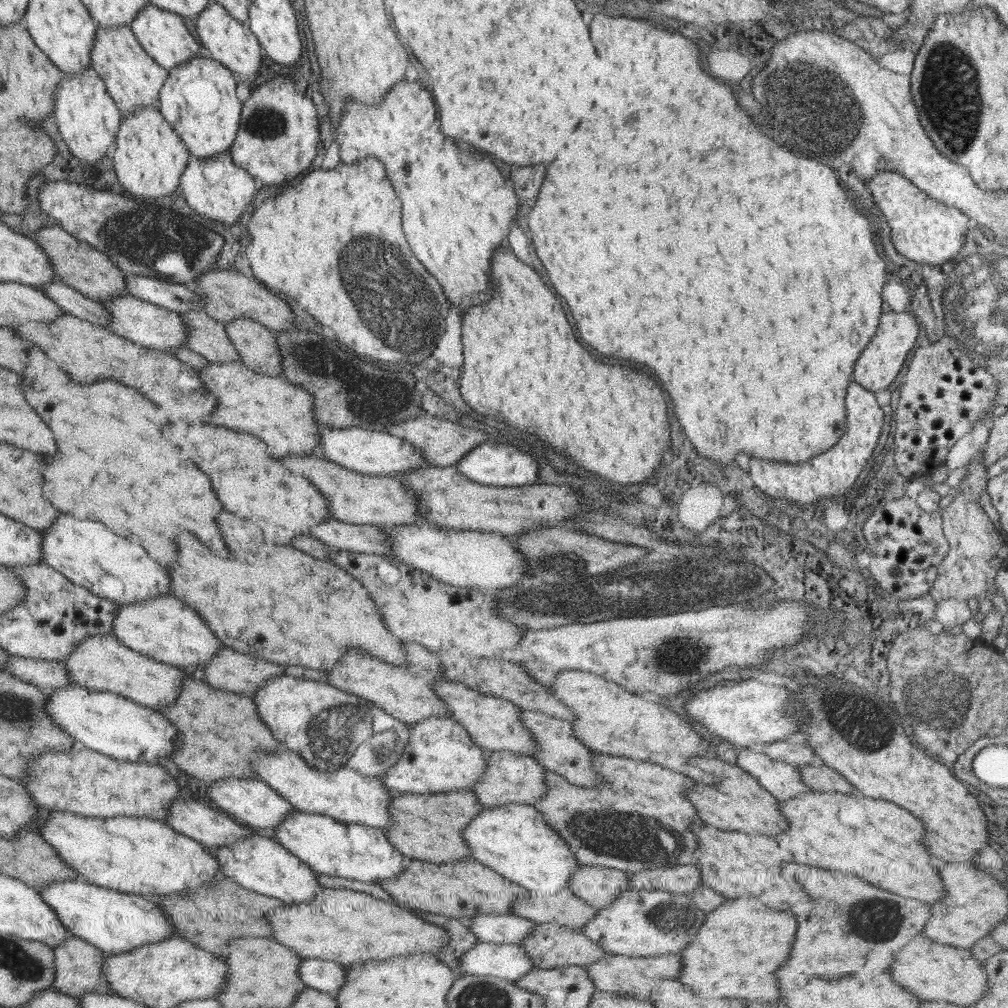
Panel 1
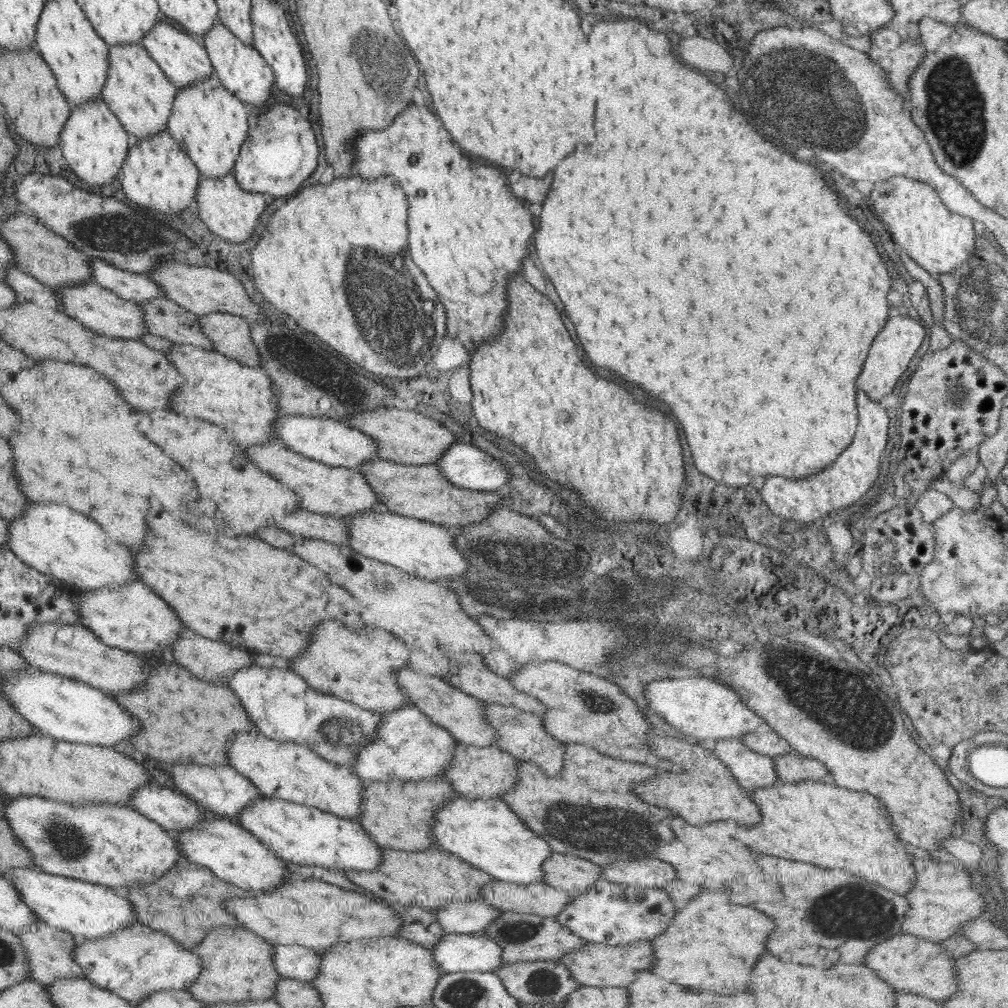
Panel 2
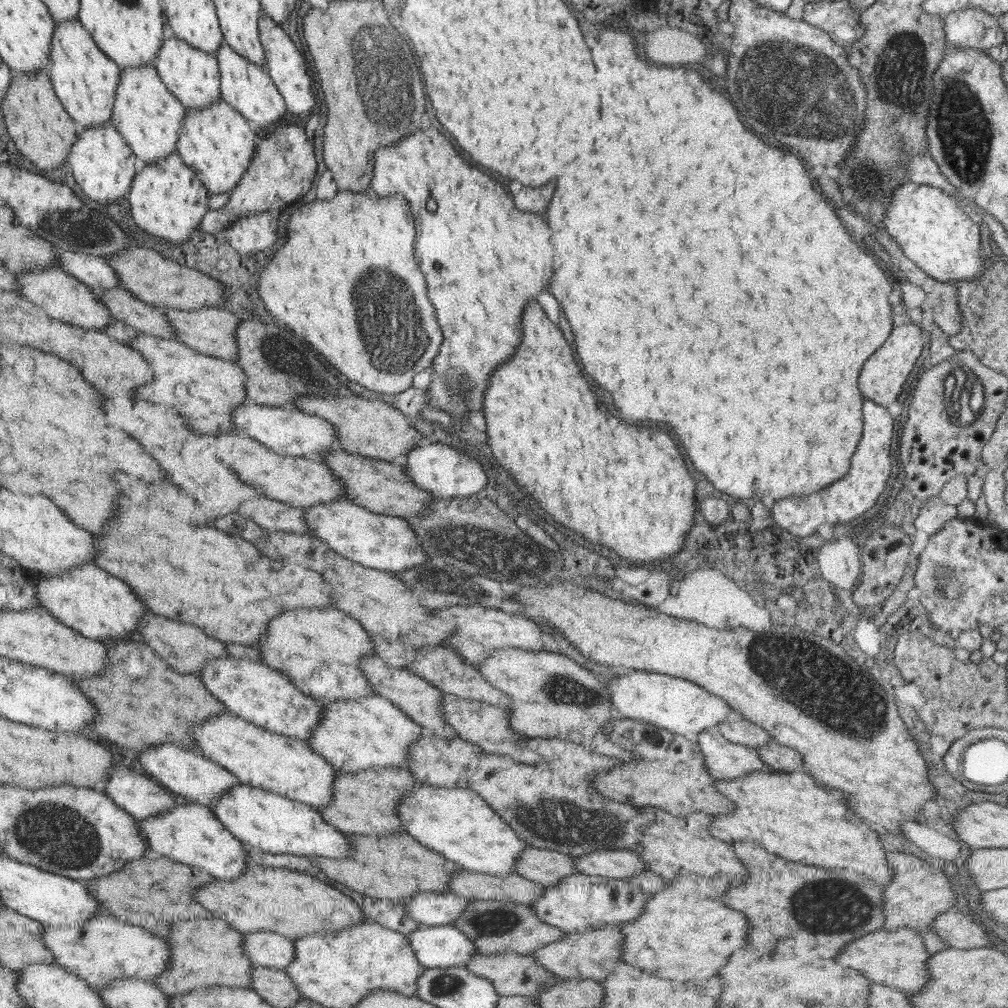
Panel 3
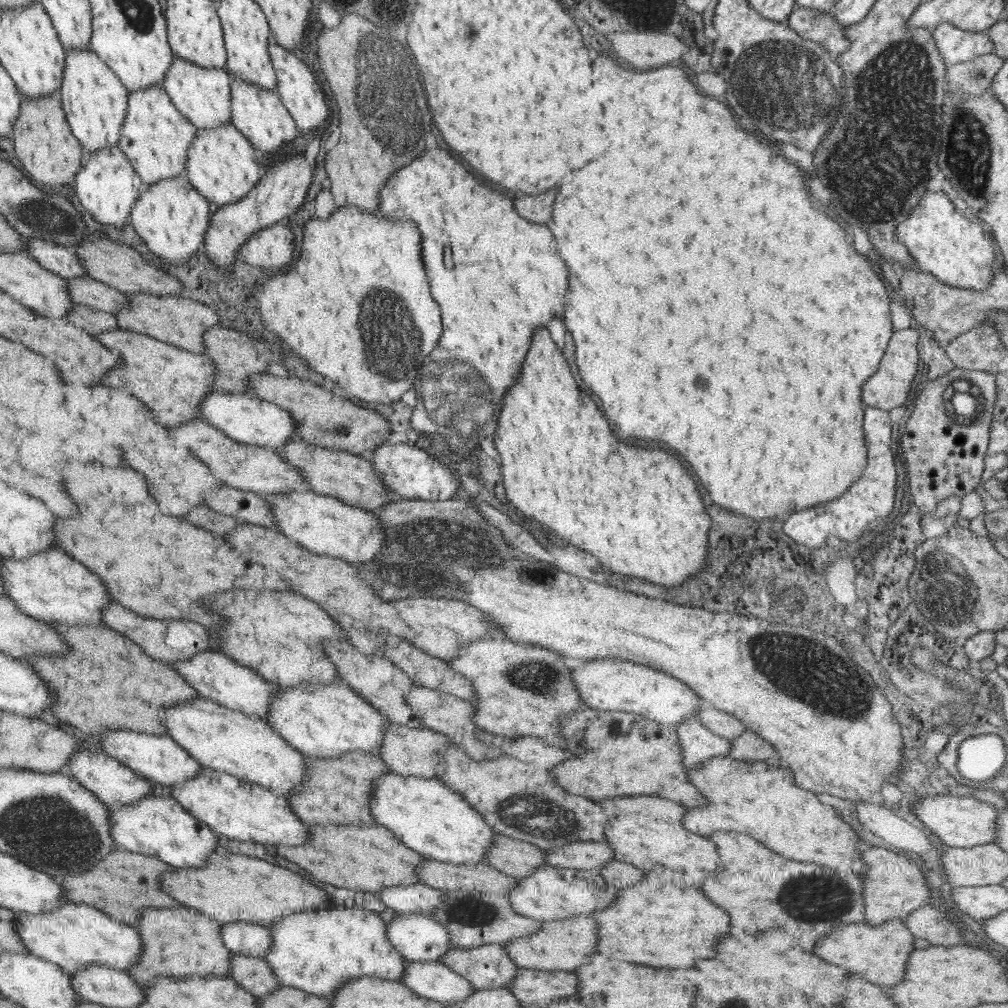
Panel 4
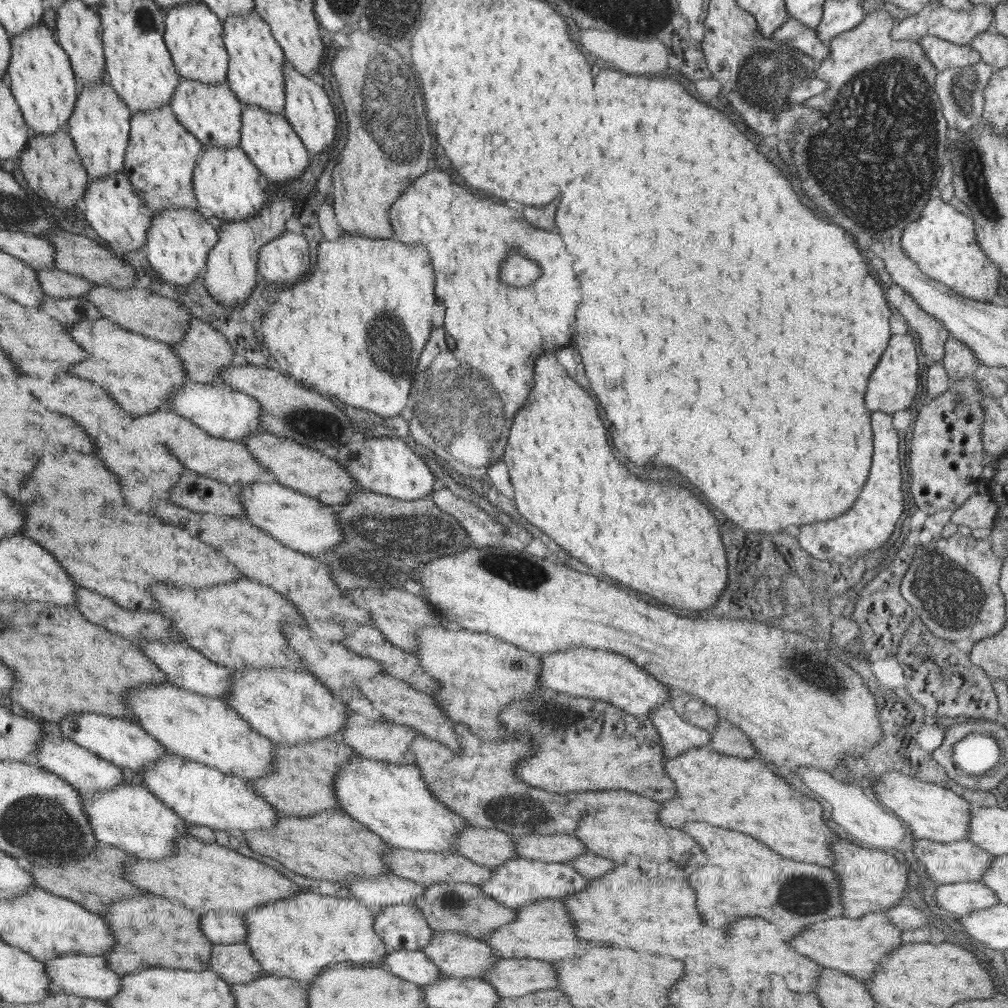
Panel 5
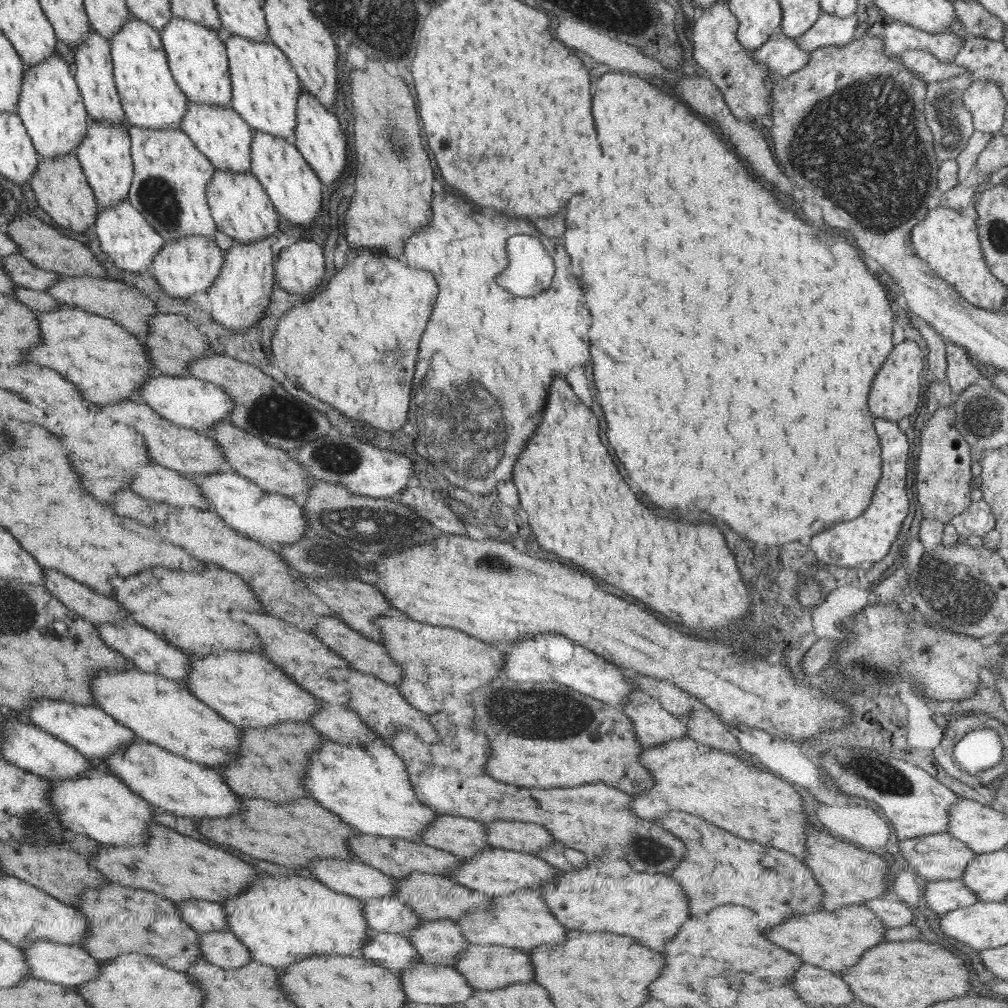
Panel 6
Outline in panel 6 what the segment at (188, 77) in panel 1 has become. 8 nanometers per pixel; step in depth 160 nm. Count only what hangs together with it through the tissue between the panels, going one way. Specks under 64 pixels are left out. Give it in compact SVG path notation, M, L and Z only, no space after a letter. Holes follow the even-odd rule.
M216 169L208 184L209 209L217 223L217 230L231 236L236 243L253 243L269 237L279 231L278 214L270 199L266 196L265 188L260 186L260 181L250 173L237 173L230 169Z

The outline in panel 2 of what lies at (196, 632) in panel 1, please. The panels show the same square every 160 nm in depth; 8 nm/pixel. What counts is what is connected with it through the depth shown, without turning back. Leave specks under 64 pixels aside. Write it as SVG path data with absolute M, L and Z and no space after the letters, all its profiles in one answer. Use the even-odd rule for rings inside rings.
M140 581L80 590L75 596L75 603L79 608L82 626L93 631L107 645L132 653L152 652L157 657L167 656L173 648L173 642L186 627L179 614L163 598Z

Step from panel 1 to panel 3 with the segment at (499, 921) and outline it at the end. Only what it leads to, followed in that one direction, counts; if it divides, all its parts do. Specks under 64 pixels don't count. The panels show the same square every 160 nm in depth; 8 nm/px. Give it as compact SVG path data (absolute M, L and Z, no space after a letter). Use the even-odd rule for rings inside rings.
M420 892L406 901L406 913L421 926L452 925L462 915L469 898L465 893Z

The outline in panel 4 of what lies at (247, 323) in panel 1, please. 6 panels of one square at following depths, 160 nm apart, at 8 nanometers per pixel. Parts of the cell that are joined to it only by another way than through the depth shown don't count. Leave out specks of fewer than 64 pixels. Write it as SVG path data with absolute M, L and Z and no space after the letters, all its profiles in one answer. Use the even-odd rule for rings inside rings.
M132 294L129 304L113 315L118 321L120 329L135 333L150 335L162 342L170 343L194 354L205 352L203 336L213 327L219 326L219 314L209 306L199 303L183 295L156 296L154 294Z

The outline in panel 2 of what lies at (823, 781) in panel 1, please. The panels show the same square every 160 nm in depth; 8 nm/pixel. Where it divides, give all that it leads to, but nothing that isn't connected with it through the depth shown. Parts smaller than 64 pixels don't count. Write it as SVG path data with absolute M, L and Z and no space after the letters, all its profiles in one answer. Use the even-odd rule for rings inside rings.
M796 752L774 756L775 769L779 780L800 782L801 780L829 780L829 770L819 760Z

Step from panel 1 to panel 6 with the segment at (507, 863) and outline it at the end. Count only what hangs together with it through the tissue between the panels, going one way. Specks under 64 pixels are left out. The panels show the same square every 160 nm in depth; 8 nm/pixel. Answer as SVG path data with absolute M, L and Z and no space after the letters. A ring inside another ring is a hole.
M324 738L322 739L321 746L311 754L310 758L311 762L309 762L309 766L307 766L307 770L305 770L305 778L303 778L303 783L305 784L305 787L307 788L307 794L306 798L314 798L314 802L316 804L320 804L320 806L324 806L324 808L328 808L330 812L334 812L334 814L338 814L340 816L340 820L344 820L346 824L350 824L350 826L354 826L356 830L360 830L362 834L370 834L370 835L378 835L383 836L386 838L403 838L404 840L412 840L412 841L418 841L422 840L421 836L423 836L423 832L425 832L425 828L427 826L431 826L433 824L434 820L437 820L438 812L435 811L432 807L429 807L426 803L423 803L415 794L413 790L413 784L411 783L411 780L409 778L409 772L407 770L407 766L398 756L393 748L388 745L388 741L384 741L384 739L379 740L373 740L370 744L367 744L366 746L362 747L360 744L347 744L344 746L341 742L334 742L330 738Z

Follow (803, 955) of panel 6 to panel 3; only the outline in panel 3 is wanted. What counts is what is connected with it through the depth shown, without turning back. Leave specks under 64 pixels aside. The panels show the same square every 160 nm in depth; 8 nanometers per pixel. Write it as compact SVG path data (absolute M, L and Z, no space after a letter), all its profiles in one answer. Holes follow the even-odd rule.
M900 927L898 930L889 931L884 928L871 932L852 944L848 944L842 954L838 956L838 962L851 969L859 970L874 984L893 986L905 991L910 996L918 994L931 979L927 952L923 943L924 934L916 928Z

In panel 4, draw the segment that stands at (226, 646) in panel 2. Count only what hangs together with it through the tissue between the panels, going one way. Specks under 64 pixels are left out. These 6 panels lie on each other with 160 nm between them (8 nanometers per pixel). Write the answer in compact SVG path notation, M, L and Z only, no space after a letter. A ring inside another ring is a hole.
M116 601L103 608L103 620L112 630L121 632L129 639L138 643L147 655L173 666L179 660L189 660L199 652L210 650L210 634L205 627L193 623L191 620L175 622L173 620L153 620L126 608Z

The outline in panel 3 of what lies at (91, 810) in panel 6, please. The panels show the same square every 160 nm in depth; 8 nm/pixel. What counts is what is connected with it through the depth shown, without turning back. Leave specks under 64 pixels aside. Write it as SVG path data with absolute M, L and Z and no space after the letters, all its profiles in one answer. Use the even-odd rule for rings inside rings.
M179 799L178 805L166 814L138 820L141 835L147 838L150 855L168 857L193 868L201 868L221 880L237 880L247 870L248 847L228 830L207 806L191 803L185 805Z

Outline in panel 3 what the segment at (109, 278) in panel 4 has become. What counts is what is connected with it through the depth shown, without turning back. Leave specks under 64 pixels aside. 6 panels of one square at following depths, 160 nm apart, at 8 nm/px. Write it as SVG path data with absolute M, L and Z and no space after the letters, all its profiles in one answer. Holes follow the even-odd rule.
M144 247L125 248L108 258L121 280L121 286L149 304L176 310L198 310L202 307L225 306L225 284L201 271L185 267Z

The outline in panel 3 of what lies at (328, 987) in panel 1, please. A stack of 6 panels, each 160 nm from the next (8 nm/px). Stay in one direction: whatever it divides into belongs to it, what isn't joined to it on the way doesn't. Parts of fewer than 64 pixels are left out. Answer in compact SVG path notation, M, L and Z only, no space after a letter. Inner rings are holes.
M258 931L244 936L242 950L249 956L250 962L256 962L258 967L284 970L294 961L295 942L280 933Z

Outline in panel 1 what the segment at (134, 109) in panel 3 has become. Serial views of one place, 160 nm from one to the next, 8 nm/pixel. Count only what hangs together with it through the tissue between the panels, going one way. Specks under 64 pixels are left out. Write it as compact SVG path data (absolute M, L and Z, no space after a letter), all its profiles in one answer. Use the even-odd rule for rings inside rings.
M130 26L98 28L91 58L93 70L105 81L107 90L123 116L140 107L158 106L161 88L169 72L146 52Z

